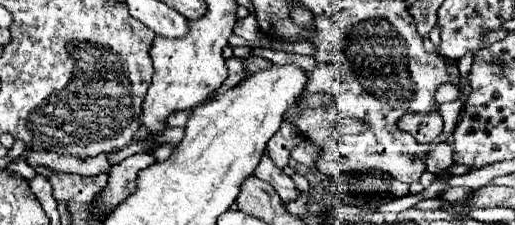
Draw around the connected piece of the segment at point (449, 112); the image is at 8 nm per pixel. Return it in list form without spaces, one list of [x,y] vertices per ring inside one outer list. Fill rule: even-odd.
[[[460,96],[460,100],[456,100],[456,102],[444,102],[442,106],[438,106],[438,114],[444,118],[444,130],[442,130],[442,134],[438,136],[438,142],[444,142],[444,140],[450,138],[450,134],[454,132],[454,128],[456,128],[456,124],[458,124],[458,116],[460,116],[460,112],[462,112],[462,106],[464,106],[462,96]]]

